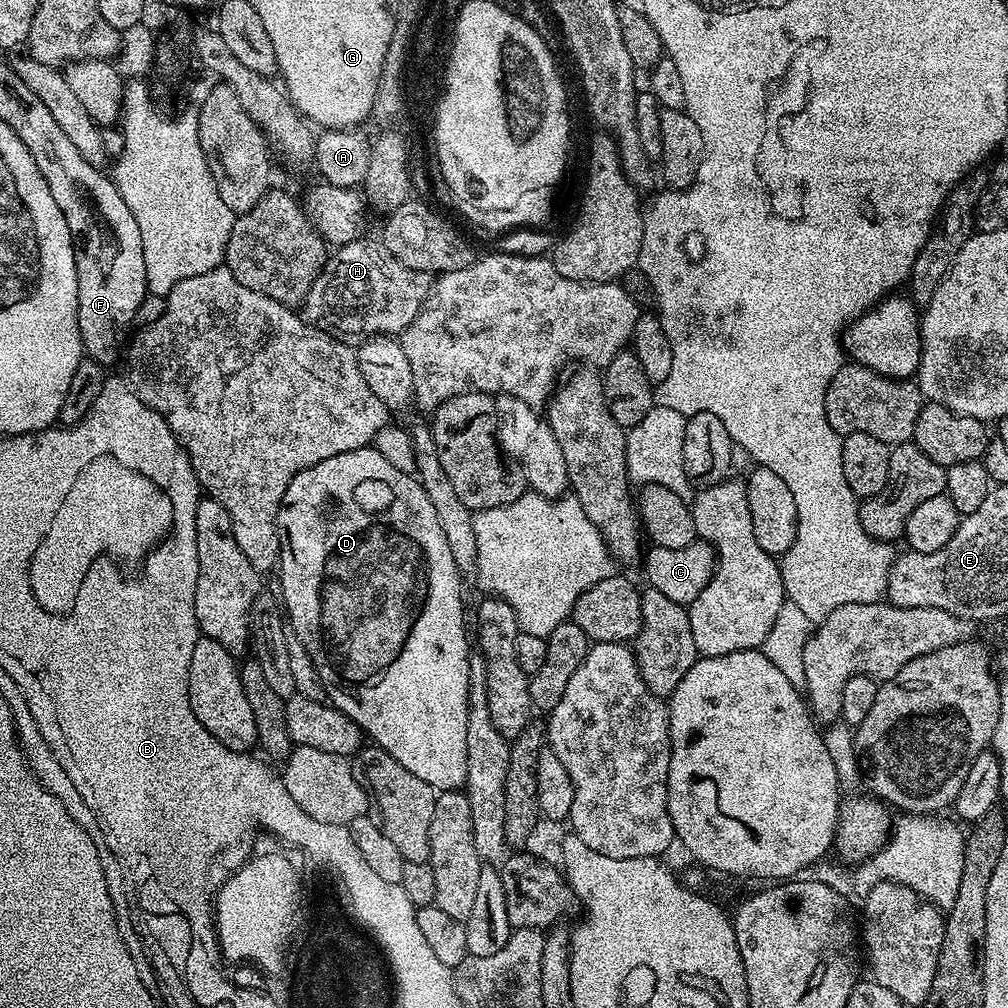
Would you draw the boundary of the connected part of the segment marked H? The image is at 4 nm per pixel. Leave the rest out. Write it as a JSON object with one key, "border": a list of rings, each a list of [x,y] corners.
{"border":[[[361,238],[349,244],[339,245],[336,252],[324,261],[324,268],[318,278],[310,286],[302,301],[302,315],[309,324],[318,330],[328,332],[337,338],[367,338],[369,336],[382,336],[385,334],[399,334],[414,322],[414,318],[424,309],[432,294],[434,276],[431,272],[419,272],[402,266],[398,259],[390,254],[379,239],[368,240]]]}

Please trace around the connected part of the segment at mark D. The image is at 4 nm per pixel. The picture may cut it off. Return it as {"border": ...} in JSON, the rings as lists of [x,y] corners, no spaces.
{"border":[[[375,446],[343,452],[302,470],[292,479],[290,486],[286,486],[286,494],[276,515],[276,529],[280,535],[278,573],[282,608],[291,631],[302,642],[302,646],[306,646],[314,666],[318,666],[318,674],[326,686],[332,707],[350,717],[360,727],[361,733],[367,739],[368,736],[372,739],[369,741],[375,747],[386,750],[390,758],[406,766],[410,774],[422,778],[422,782],[437,790],[463,789],[466,782],[470,632],[464,629],[464,600],[460,597],[462,574],[456,568],[454,554],[450,554],[450,542],[446,542],[446,534],[442,534],[442,522],[438,522],[438,514],[434,506],[430,506],[430,498],[426,498],[426,490],[422,490],[419,479],[390,466],[390,462],[378,454]]]}

